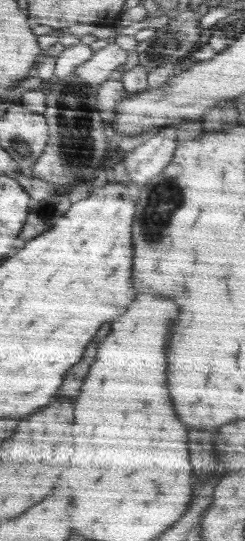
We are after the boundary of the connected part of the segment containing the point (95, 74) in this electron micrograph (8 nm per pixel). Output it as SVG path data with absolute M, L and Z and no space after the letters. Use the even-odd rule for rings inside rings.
M115 42L100 49L90 61L78 67L75 74L86 80L88 84L104 84L111 78L118 76L118 68L128 62L128 52Z

